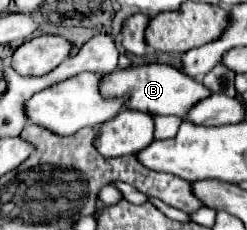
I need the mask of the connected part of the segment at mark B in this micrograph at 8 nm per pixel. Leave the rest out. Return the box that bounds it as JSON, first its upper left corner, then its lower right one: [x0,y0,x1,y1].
[101,64,209,118]

